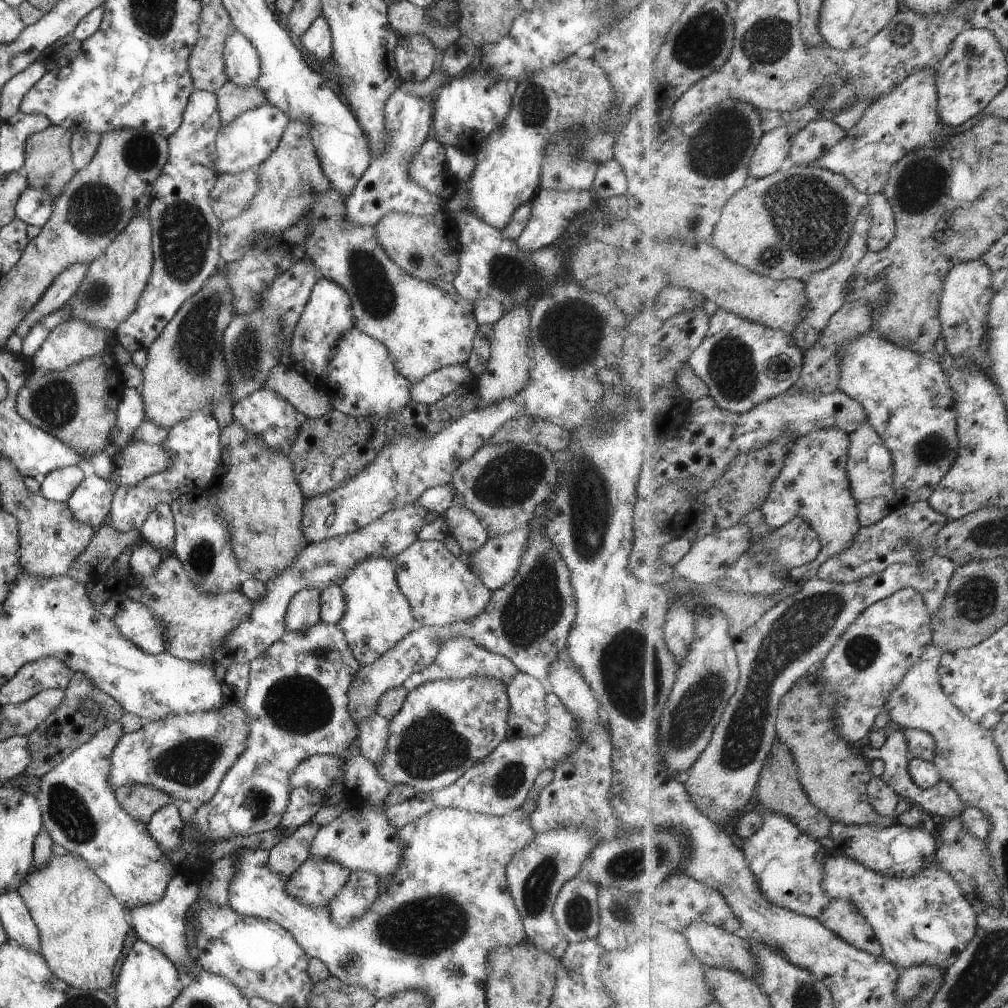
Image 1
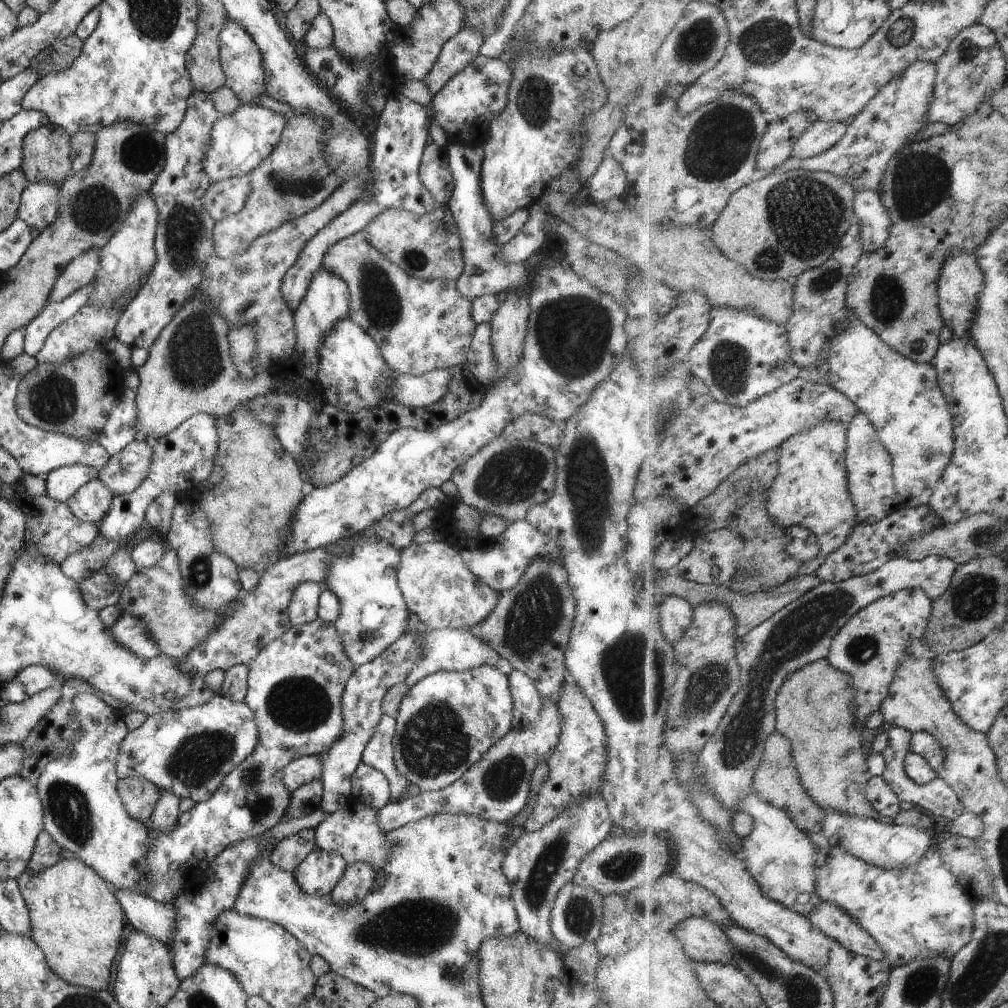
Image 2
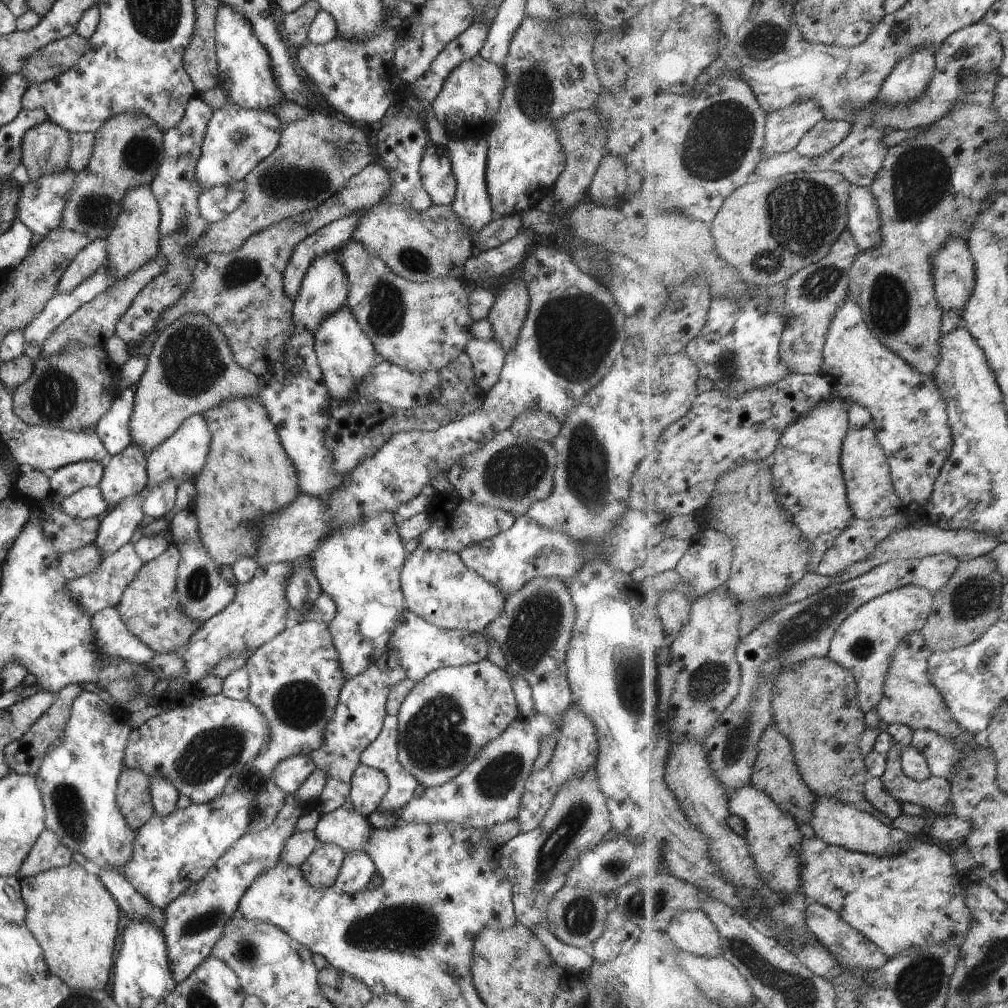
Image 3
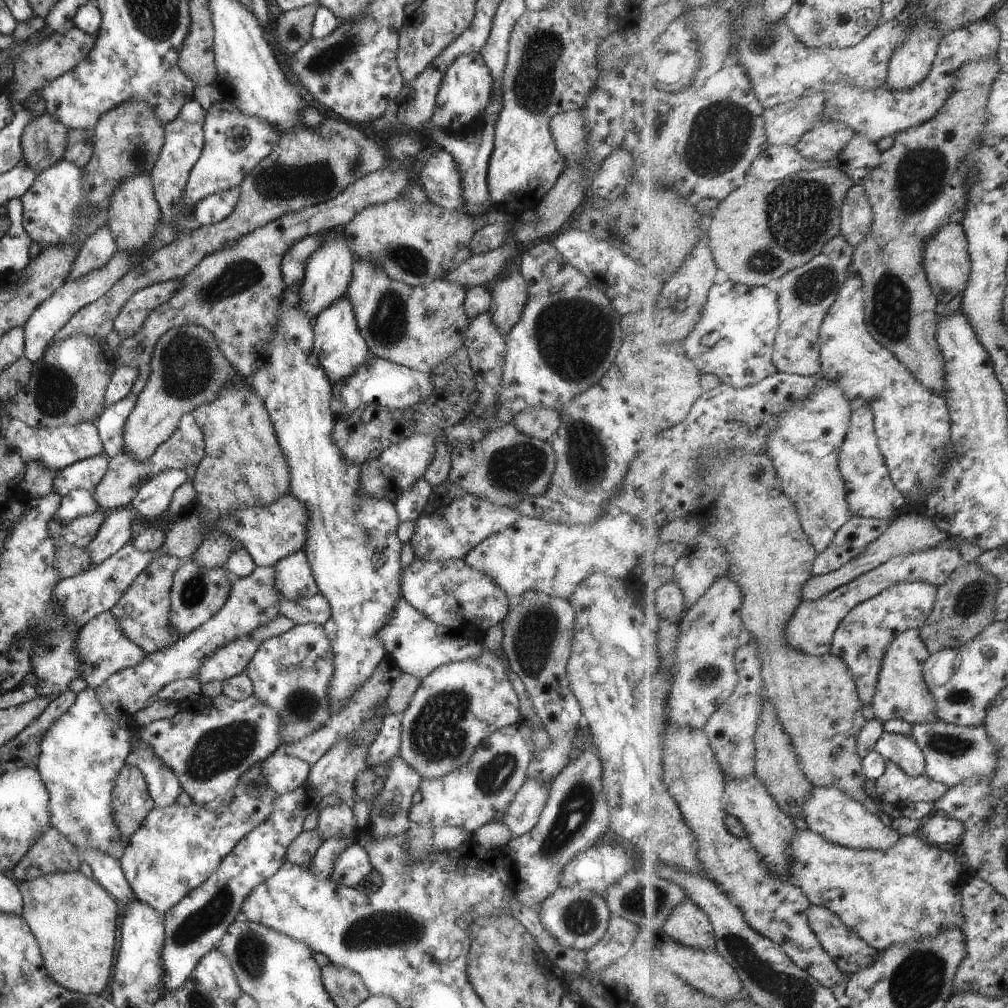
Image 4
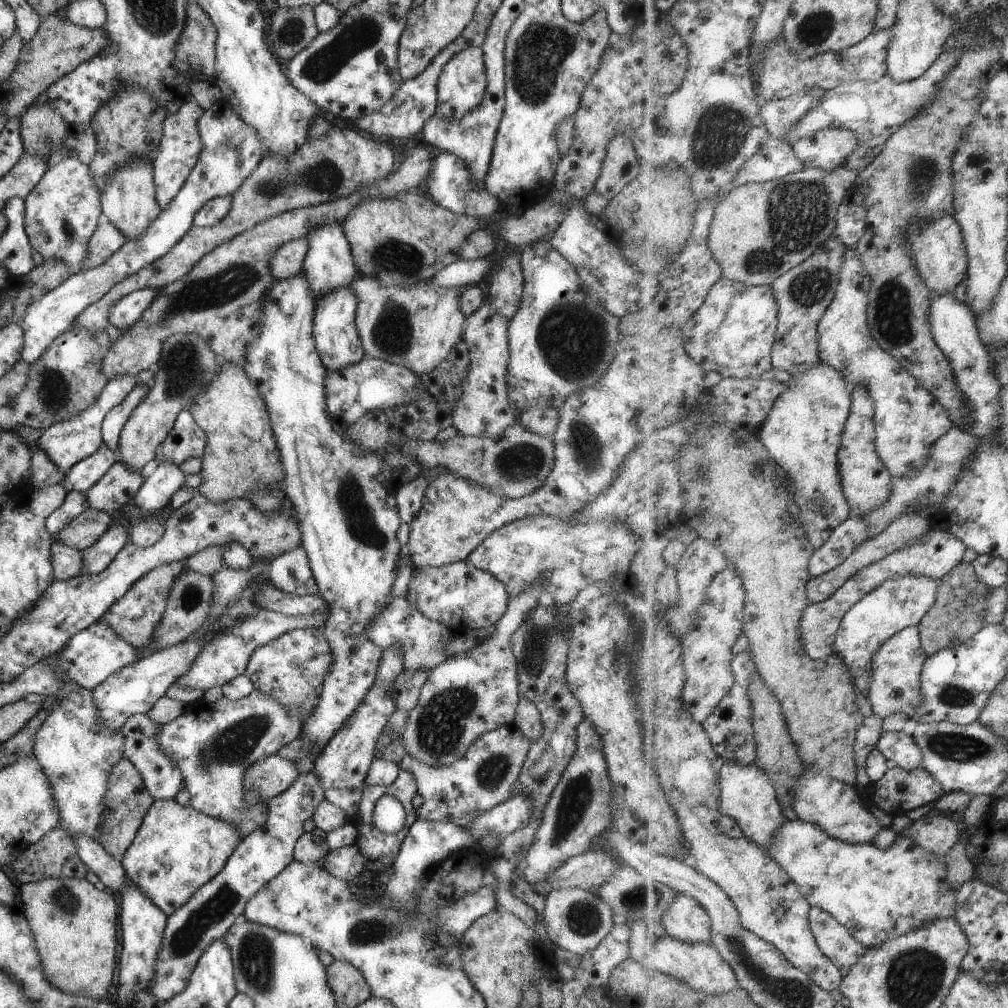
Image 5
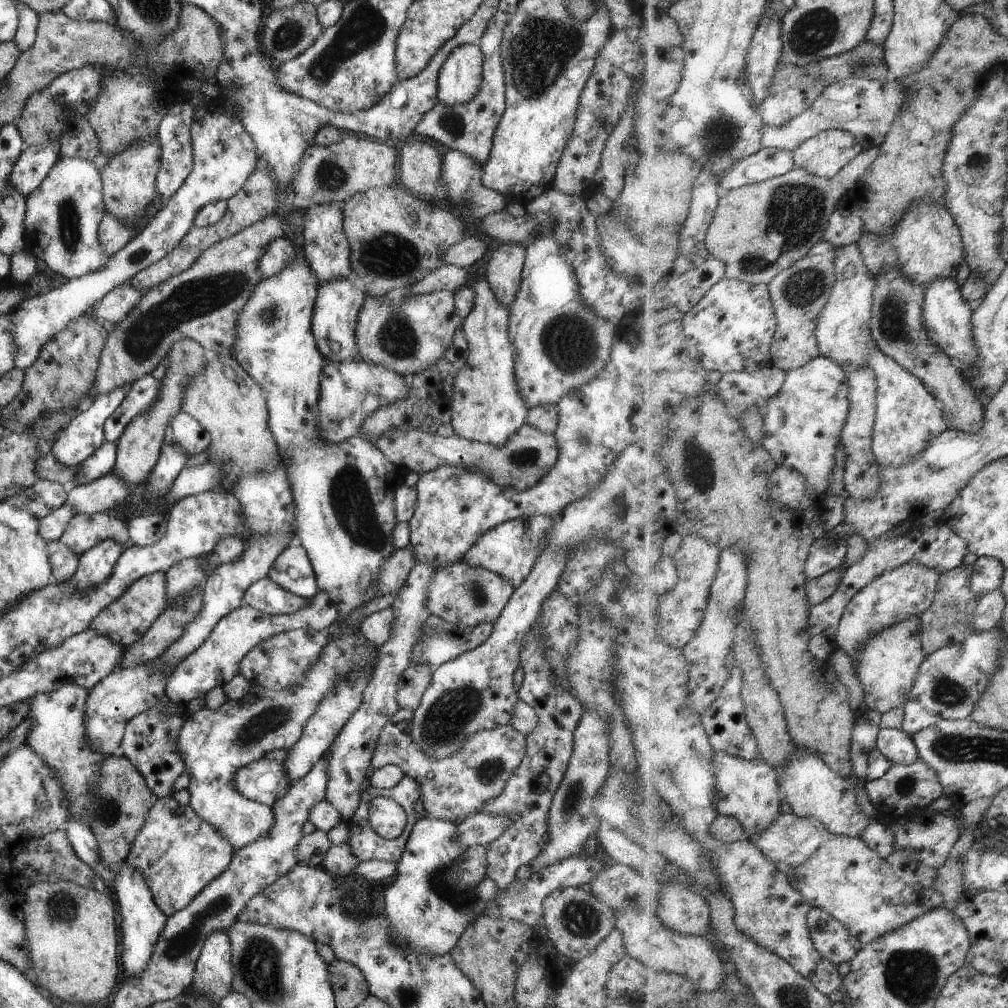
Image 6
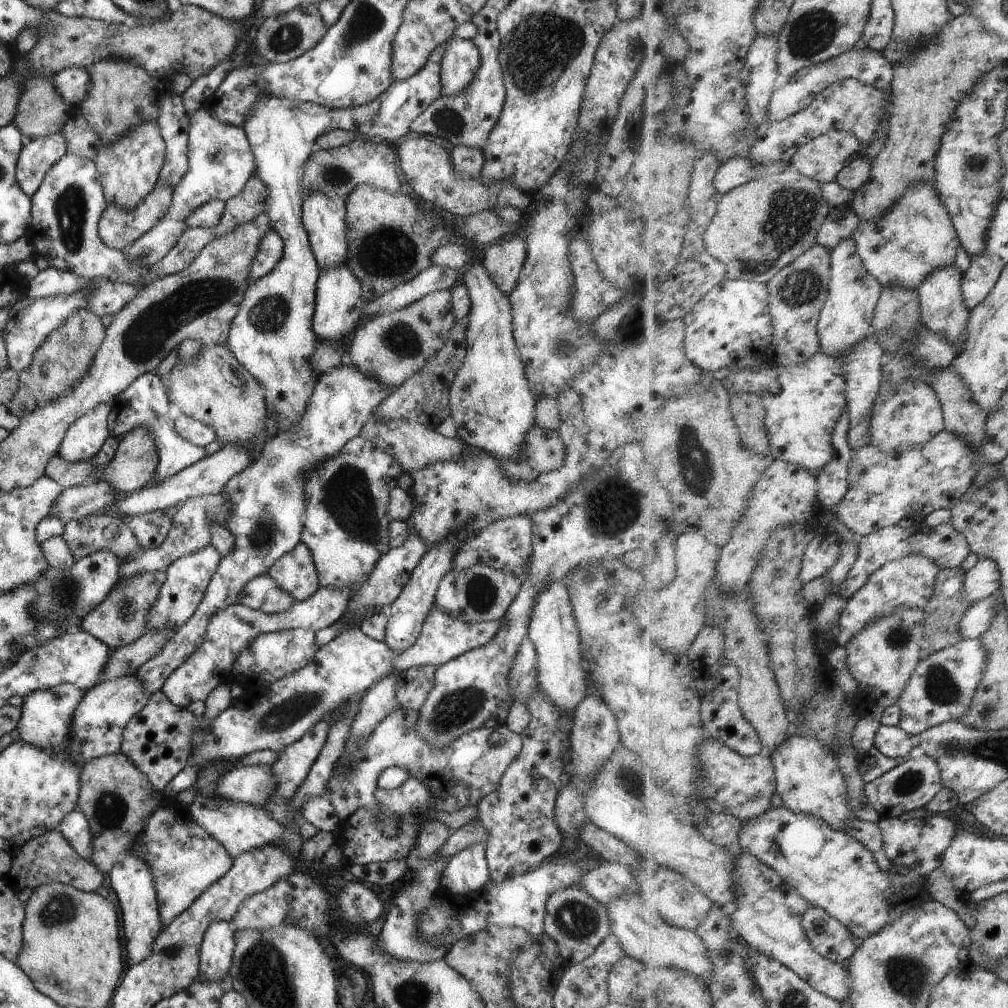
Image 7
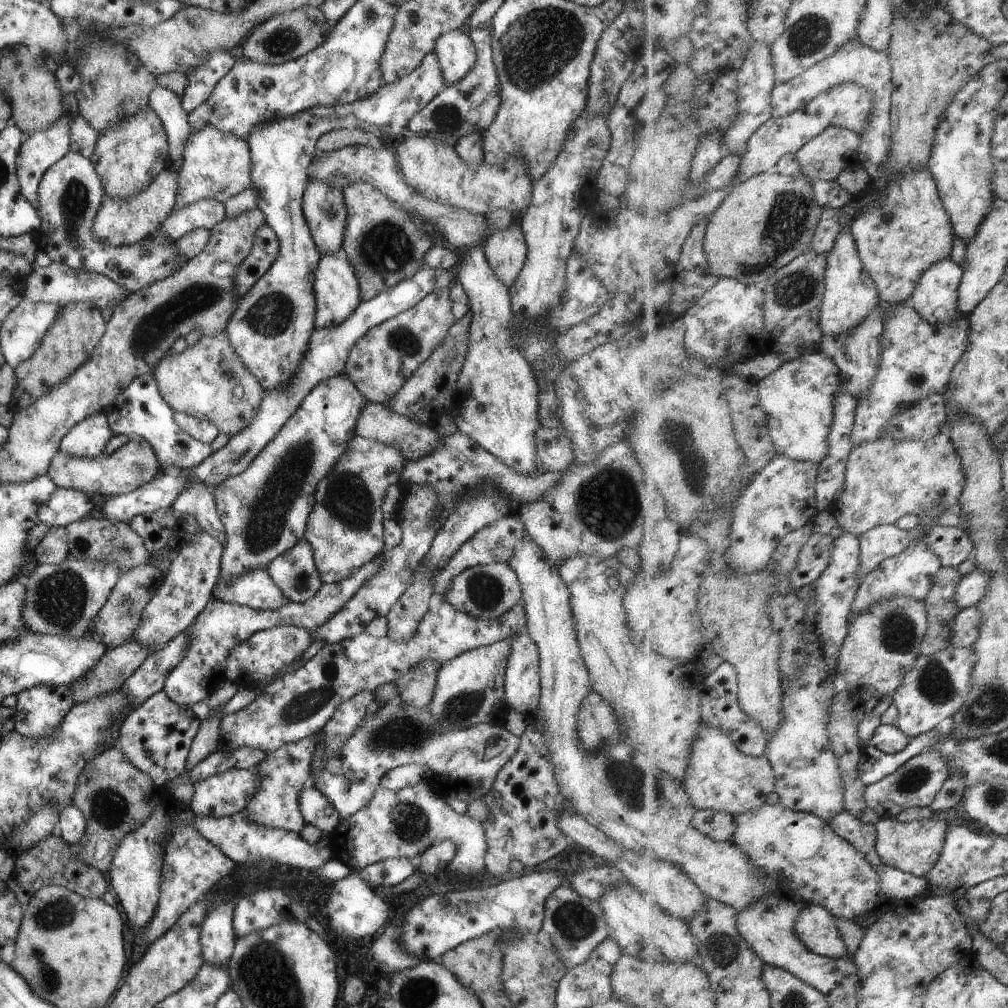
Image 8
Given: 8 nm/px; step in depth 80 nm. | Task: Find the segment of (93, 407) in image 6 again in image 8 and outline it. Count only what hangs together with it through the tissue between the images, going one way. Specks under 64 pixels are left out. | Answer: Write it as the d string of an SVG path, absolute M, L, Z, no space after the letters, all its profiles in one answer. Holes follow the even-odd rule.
M95 412L75 424L59 442L63 455L92 458L102 456L105 444L112 438L104 412Z

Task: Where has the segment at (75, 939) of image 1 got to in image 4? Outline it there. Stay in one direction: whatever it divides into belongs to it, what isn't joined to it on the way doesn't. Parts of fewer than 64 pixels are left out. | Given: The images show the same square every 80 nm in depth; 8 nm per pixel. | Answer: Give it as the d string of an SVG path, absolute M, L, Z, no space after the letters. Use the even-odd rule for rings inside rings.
M11 871L3 873L17 886L22 899L21 918L27 922L42 957L42 966L47 975L59 987L83 995L99 995L106 987L113 967L113 946L115 946L115 900L93 879L89 880L79 872L53 872L38 876L30 881L19 881Z

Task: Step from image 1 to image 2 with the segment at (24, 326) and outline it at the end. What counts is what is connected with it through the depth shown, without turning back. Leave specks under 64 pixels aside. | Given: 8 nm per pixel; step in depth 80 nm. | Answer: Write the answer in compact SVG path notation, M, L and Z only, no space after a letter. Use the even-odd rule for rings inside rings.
M91 248L71 260L71 263L67 264L67 267L55 280L55 284L47 296L47 302L63 300L77 288L88 284L94 278L97 266L99 266L99 252L99 248Z

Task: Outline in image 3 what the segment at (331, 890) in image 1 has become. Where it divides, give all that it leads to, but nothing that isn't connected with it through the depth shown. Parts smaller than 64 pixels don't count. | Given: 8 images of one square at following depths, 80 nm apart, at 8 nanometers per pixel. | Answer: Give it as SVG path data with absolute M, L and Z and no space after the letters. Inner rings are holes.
M319 842L315 851L298 868L311 886L332 886L343 856L339 846Z

